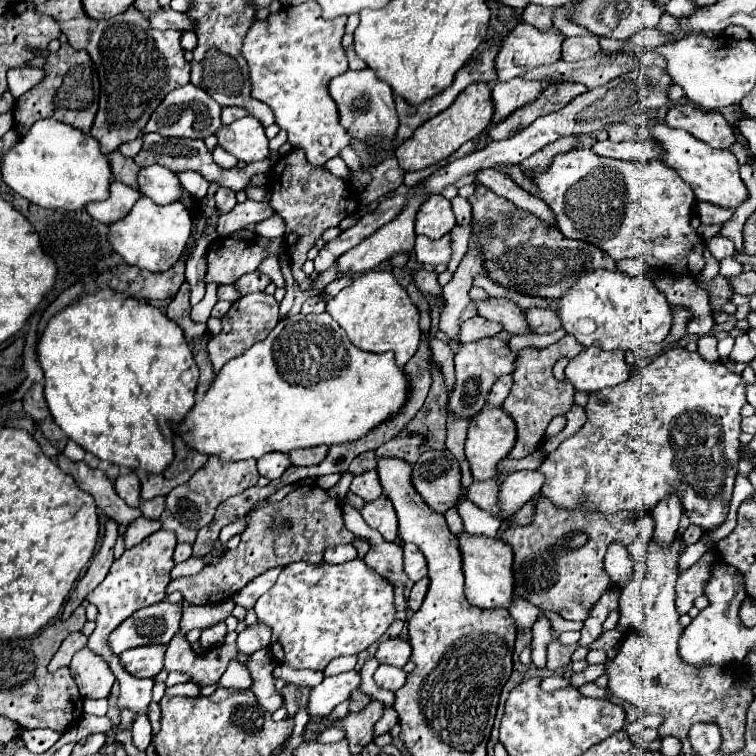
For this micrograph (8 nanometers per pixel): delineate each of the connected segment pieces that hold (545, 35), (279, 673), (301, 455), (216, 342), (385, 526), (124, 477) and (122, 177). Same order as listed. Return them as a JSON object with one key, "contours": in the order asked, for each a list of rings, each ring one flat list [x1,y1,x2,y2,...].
{"contours":[[[519,22,515,28,505,32,505,36,501,38,501,46,495,56,497,80,511,80,513,76,523,76,527,70,531,70,535,66,553,64,557,58,561,58,561,42,563,40,565,40,565,36,561,32,555,32,555,30,541,32,541,30,533,28,531,24]],[[277,664,277,668,273,670,273,676,275,678,281,678,285,682,291,682,291,684,297,684,297,686,309,686,309,688,315,688,323,678,325,674,323,672,311,672,311,670,293,670,289,666,281,666]],[[321,446,321,448,307,448,307,450,297,450,297,452,289,452,289,458,295,466,315,466,321,460,325,460,329,448]],[[255,292,255,294,247,294,241,296,237,302,231,304,229,312,221,318,223,322,223,330,213,336,207,344,207,352,213,364,215,374,219,374,219,370,233,358,241,356,245,350,249,350,253,344,265,340,269,336,269,332,277,326,279,322,279,303,273,295,267,295,265,292]],[[381,496,381,500,375,500,373,504,365,504,361,516,373,530,379,530,387,542,393,542,397,538,397,516,385,496]],[[123,472,115,480,115,490,131,508,141,506,141,482,135,472]],[[111,152,109,154,109,162,111,162,111,172,113,172,113,178,121,184,127,184,135,190,139,190,139,184,137,184,137,176,139,176,139,170,137,164,133,162,133,158,123,158,119,152]]]}

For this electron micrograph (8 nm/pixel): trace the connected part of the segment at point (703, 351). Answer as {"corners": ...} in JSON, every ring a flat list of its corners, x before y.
{"corners":[[701,336,699,340,697,340,697,344,699,344,699,354,701,354,701,358,705,358,707,362,717,362,719,360,719,356,717,356,717,338,715,336]]}

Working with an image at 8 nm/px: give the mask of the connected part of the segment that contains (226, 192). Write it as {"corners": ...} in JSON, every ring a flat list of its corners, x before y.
{"corners":[[219,186,219,190,215,192,215,204,217,204,217,208,219,208,221,214,229,212,235,206,235,192,231,188]]}

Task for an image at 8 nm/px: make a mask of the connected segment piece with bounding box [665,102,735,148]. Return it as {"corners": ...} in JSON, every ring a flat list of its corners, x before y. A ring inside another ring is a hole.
{"corners":[[689,102,673,106,667,112,665,122,671,128,687,130,711,148,729,148,735,142,733,128,719,112,705,112]]}

